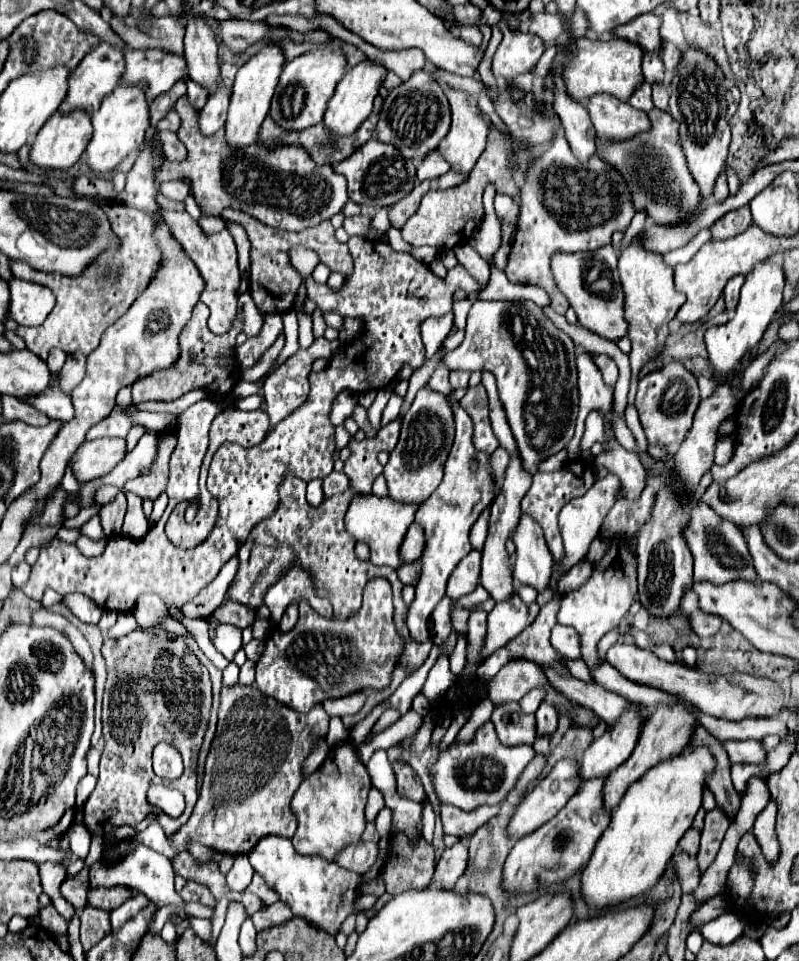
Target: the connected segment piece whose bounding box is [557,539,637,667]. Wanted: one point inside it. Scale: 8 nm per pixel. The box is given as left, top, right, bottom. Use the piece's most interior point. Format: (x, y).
(597, 607)

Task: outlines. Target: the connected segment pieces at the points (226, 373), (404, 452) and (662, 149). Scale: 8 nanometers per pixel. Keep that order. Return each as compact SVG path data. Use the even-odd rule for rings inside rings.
M198 301L192 312L192 317L181 331L179 345L181 357L171 371L155 371L151 379L141 379L133 387L133 403L141 401L175 401L193 389L205 389L213 397L223 397L229 389L223 389L223 383L239 383L239 367L235 365L235 337L243 331L241 317L237 315L233 327L225 335L215 335L206 327L206 305ZM227 345L227 347L225 347ZM231 345L231 347L229 347ZM231 351L231 353L227 353Z
M429 387L419 389L411 409L401 421L401 437L397 447L391 451L389 463L385 465L385 481L389 487L389 497L405 503L423 503L443 479L443 463L451 451L455 437L455 423L451 405L447 399Z
M659 109L649 111L649 121L649 131L643 131L627 141L595 139L597 155L621 173L623 181L627 183L635 211L645 211L645 215L655 219L657 225L685 223L691 215L699 211L701 193L679 145L677 123L667 111Z

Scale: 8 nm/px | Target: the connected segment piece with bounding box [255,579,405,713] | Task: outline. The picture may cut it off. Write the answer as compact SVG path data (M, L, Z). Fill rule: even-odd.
M373 579L367 583L363 591L362 606L355 615L347 619L325 619L317 611L313 611L307 603L299 605L299 621L287 633L279 635L273 631L265 641L267 649L257 663L257 681L255 685L267 693L269 697L281 701L287 707L293 707L301 713L309 711L313 705L323 703L329 693L337 693L339 697L347 697L367 689L387 689L391 683L391 673L403 653L403 637L397 633L393 623L393 603L391 603L391 585L385 579Z

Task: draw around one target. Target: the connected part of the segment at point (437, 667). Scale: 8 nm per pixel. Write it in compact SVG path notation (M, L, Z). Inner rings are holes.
M439 657L437 663L433 665L433 669L429 671L429 677L425 681L423 687L423 695L427 697L429 705L433 709L437 709L441 705L441 699L445 695L445 691L455 683L455 675L449 671L449 657Z

